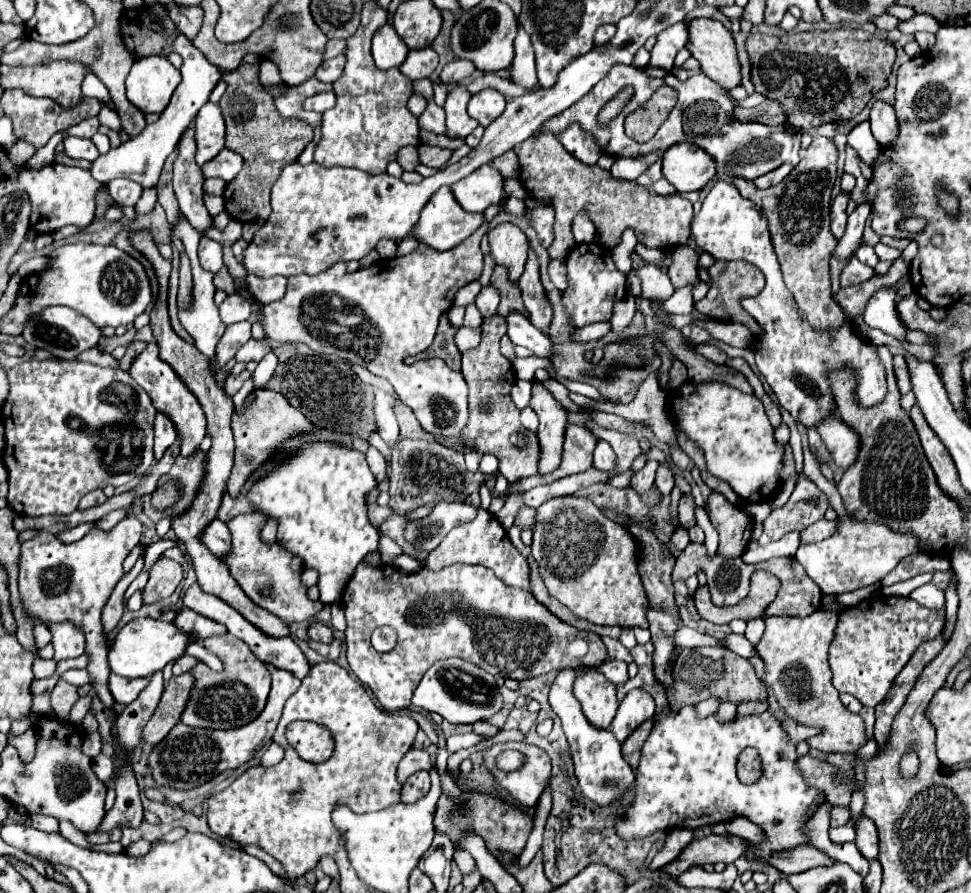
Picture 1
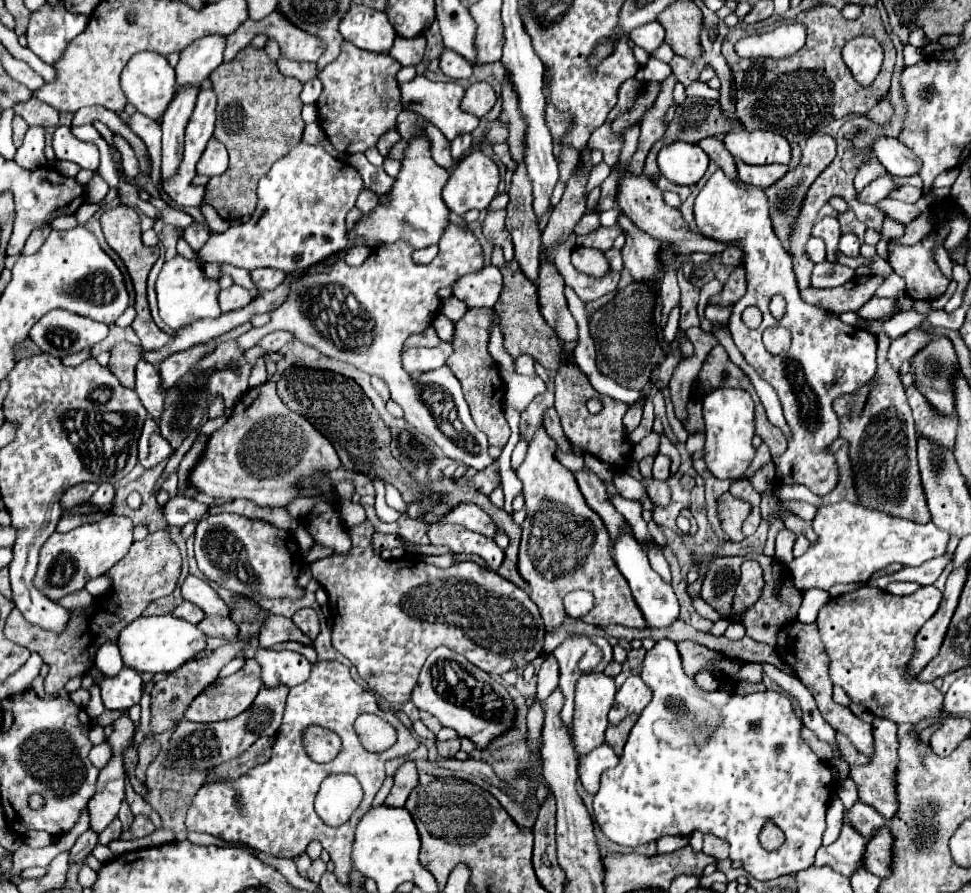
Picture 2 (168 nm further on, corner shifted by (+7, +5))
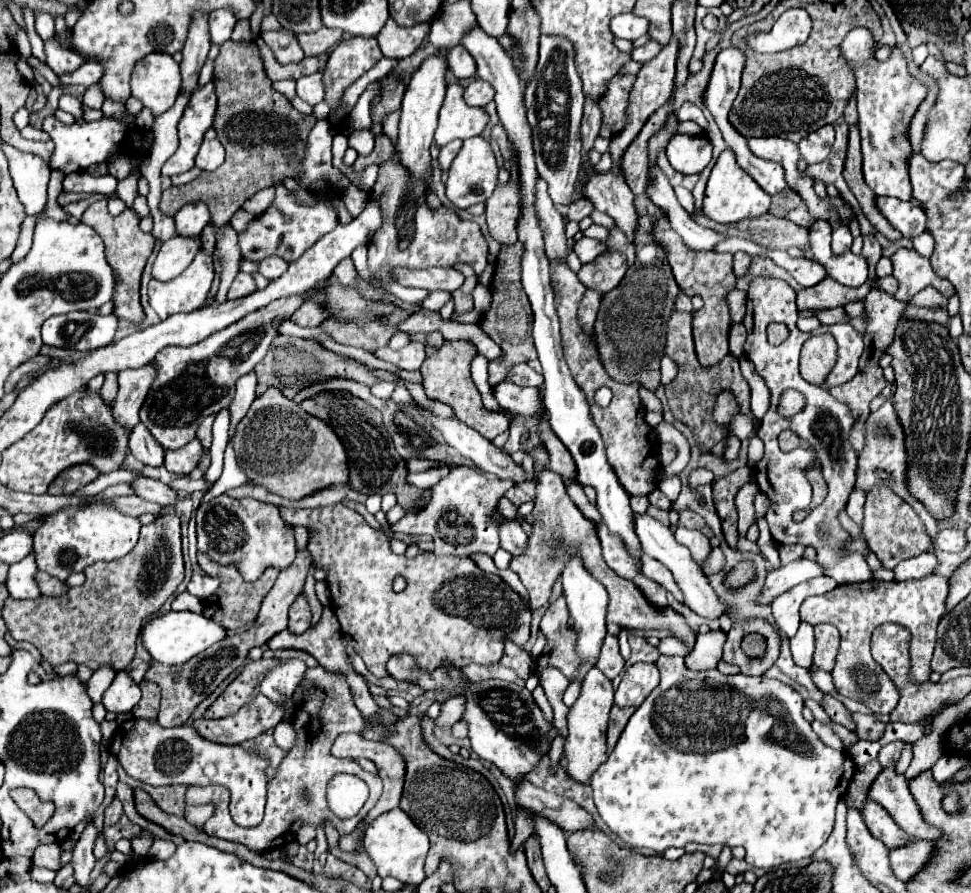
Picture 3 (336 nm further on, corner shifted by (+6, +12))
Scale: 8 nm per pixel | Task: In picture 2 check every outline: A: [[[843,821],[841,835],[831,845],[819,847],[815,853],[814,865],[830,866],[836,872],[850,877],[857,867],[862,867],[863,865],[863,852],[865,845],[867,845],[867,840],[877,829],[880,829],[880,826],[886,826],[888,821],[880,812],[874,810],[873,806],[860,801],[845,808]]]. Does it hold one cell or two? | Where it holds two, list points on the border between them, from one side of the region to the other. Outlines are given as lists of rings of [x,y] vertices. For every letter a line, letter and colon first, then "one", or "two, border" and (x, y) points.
A: two, border (844, 823), (848, 823), (867, 839)

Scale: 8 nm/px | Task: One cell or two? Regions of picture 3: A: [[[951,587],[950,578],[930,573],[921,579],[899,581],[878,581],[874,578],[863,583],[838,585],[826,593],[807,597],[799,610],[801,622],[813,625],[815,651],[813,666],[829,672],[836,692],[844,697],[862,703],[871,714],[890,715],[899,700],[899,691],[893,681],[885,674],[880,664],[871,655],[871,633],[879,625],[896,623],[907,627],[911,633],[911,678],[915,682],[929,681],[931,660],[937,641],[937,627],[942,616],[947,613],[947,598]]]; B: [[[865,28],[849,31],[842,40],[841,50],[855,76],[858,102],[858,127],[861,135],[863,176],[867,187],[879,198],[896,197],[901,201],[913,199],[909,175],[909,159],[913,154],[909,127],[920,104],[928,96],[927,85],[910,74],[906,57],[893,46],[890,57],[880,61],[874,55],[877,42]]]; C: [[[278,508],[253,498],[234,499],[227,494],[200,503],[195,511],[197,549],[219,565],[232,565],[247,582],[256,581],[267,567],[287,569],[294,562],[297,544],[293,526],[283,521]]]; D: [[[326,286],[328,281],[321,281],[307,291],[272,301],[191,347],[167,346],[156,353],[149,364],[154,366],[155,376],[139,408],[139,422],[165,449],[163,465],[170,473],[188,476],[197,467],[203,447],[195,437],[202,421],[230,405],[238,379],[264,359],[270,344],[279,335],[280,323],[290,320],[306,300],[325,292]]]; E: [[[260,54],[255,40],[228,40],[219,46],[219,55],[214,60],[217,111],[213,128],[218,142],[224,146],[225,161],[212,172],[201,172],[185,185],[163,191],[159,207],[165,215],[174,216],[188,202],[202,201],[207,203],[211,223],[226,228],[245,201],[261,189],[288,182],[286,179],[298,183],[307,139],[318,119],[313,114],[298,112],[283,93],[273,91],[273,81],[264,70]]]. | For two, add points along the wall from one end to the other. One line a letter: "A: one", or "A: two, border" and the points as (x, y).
A: two, border (813, 626), (817, 622), (828, 623), (838, 631), (839, 642), (830, 672)
B: one
C: one
D: two, border (194, 437), (179, 447), (165, 450)
E: one

